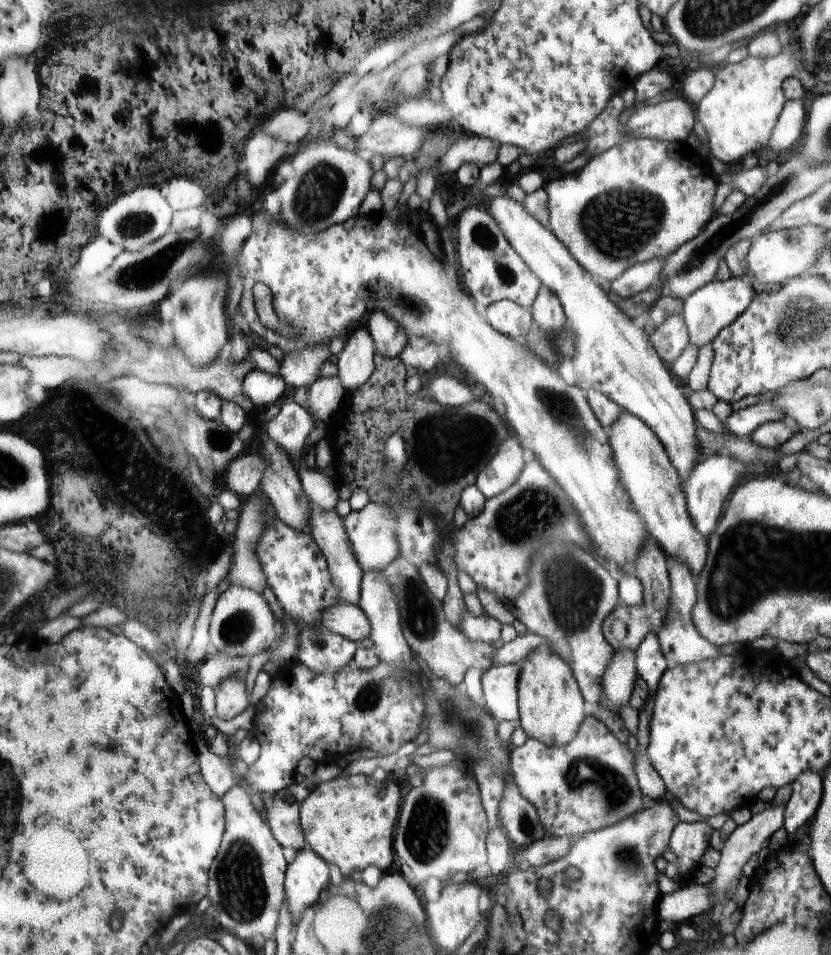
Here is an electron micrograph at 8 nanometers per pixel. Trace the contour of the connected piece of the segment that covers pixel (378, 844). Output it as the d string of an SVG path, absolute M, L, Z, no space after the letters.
M348 776L319 783L300 804L300 824L306 842L320 858L327 863L336 864L345 878L354 878L356 870L364 870L366 866L376 866L382 872L392 866L394 850L392 850L392 832L398 820L400 810L400 788L394 782L378 784L370 776Z

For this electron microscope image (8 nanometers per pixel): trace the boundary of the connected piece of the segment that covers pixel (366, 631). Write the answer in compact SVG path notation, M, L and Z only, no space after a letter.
M342 602L327 611L322 622L325 623L326 630L332 630L334 634L340 634L357 643L373 637L373 623L359 604Z

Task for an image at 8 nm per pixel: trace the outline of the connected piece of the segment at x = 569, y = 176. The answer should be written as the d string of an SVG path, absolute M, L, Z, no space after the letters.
M634 138L589 159L582 170L555 174L554 180L544 186L550 212L549 229L569 247L570 254L600 283L616 281L626 269L634 265L653 261L654 258L669 257L684 242L698 236L700 230L708 224L708 218L712 220L714 216L712 200L716 192L716 180L706 176L706 162L696 160L698 153L694 152L694 148L681 143Z

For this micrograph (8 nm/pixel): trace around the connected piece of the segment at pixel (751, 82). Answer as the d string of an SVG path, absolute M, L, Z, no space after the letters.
M796 26L784 30L782 46L782 52L778 56L756 58L748 55L738 63L722 63L713 67L713 88L700 100L697 109L698 120L708 135L710 154L720 162L738 162L767 146L787 101L783 93L784 80L788 77L808 80L808 72L796 58L796 52L800 50L796 44Z

